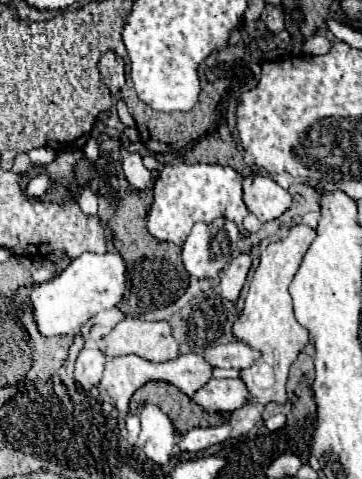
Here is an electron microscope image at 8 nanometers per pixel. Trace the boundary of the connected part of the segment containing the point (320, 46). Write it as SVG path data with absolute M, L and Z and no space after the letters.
M314 34L312 38L308 38L306 42L304 42L304 54L308 54L308 56L318 56L318 54L328 54L330 52L330 42L328 42L328 38L324 38L324 36L320 36L320 34Z

